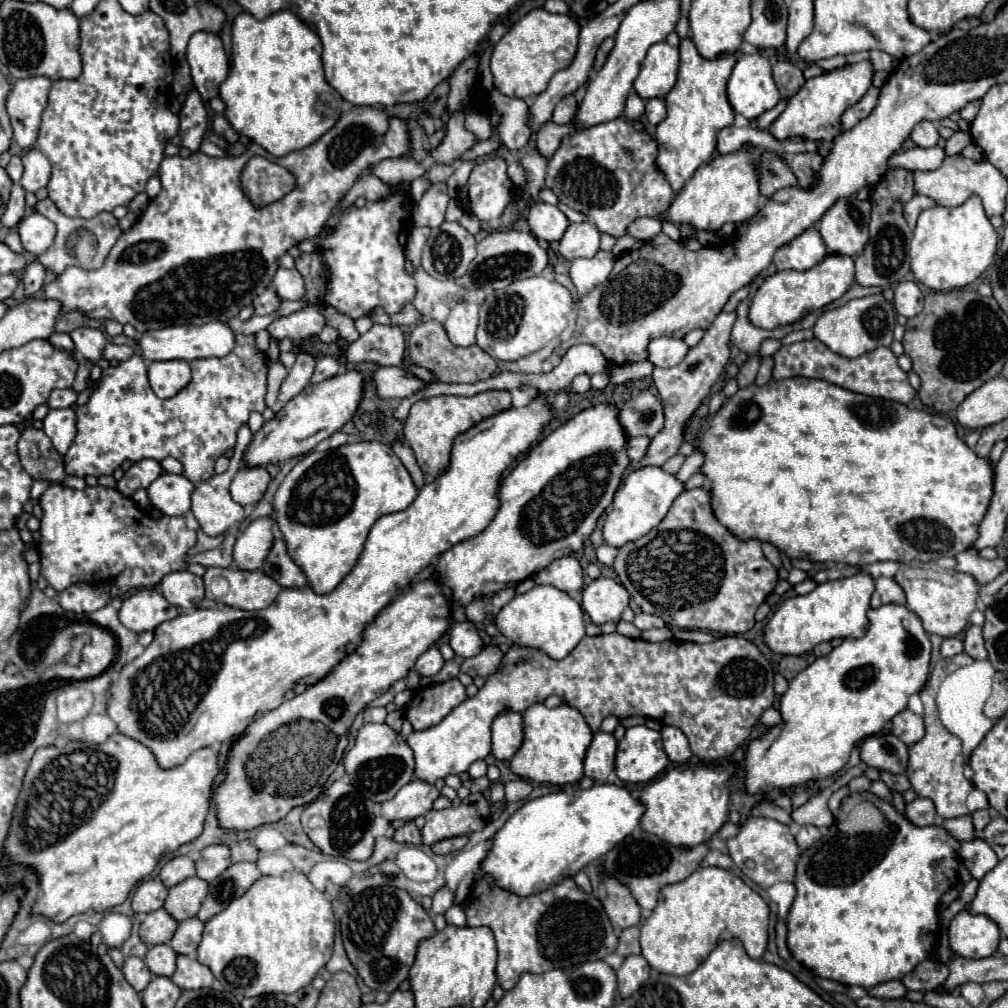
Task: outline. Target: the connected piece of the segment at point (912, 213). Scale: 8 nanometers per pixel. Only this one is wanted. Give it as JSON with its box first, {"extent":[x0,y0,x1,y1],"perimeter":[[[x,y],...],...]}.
{"extent":[905,196,937,228],"perimeter":[[[913,196],[907,204],[905,204],[905,220],[907,220],[907,224],[913,228],[915,226],[915,222],[917,222],[917,216],[923,212],[923,210],[927,210],[927,208],[933,208],[933,206],[937,206],[931,198],[927,198],[927,196]]]}

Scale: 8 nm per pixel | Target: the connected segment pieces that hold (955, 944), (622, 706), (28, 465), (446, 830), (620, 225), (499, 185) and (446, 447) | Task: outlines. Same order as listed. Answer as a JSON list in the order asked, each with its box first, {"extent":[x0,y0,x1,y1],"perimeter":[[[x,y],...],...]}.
[{"extent":[949,912,999,958],"perimeter":[[[959,912],[949,926],[949,946],[963,958],[987,958],[997,952],[999,926],[983,914]]]},{"extent":[407,632,775,784],"perimeter":[[[613,632],[599,634],[593,638],[585,636],[575,646],[575,650],[563,660],[553,660],[541,650],[511,646],[501,660],[501,668],[487,678],[485,686],[479,690],[477,696],[467,698],[463,704],[451,710],[439,724],[421,732],[411,732],[407,736],[407,744],[411,746],[415,756],[415,778],[435,784],[437,780],[443,780],[449,774],[467,772],[475,760],[483,760],[489,756],[491,722],[501,710],[509,708],[513,712],[525,712],[529,706],[543,702],[551,694],[563,698],[567,706],[577,708],[593,734],[601,730],[601,722],[607,716],[641,716],[659,720],[665,726],[675,726],[687,736],[691,752],[705,762],[729,758],[737,750],[737,746],[749,738],[749,732],[757,724],[759,716],[767,708],[771,708],[775,700],[773,668],[769,660],[759,652],[759,648],[743,636],[721,636],[709,644],[681,640],[665,640],[653,644],[641,638],[635,640]]]},{"extent":[19,428,65,482],"perimeter":[[[25,428],[19,438],[19,458],[33,480],[61,482],[65,478],[63,458],[43,430]]]},{"extent":[423,794,491,846],"perimeter":[[[469,794],[459,808],[429,810],[425,814],[423,844],[433,846],[439,840],[483,830],[491,818],[489,802],[483,794]]]},{"extent":[545,118,673,238],"perimeter":[[[615,118],[611,122],[587,130],[579,130],[573,136],[563,138],[559,150],[553,154],[553,158],[547,164],[545,186],[553,190],[559,202],[585,214],[589,222],[597,226],[599,232],[611,234],[613,238],[621,238],[633,220],[641,216],[659,218],[659,214],[663,214],[673,200],[673,190],[669,182],[655,168],[655,156],[657,156],[657,142],[647,132],[635,130],[623,118]]]},{"extent":[465,158,513,222],"perimeter":[[[489,158],[471,170],[465,186],[467,210],[481,222],[499,220],[511,202],[513,182],[507,176],[507,162],[503,158]]]},{"extent":[403,390,511,476],"perimeter":[[[489,390],[481,392],[477,396],[465,398],[465,396],[435,396],[435,398],[425,398],[419,400],[411,406],[409,418],[403,424],[405,432],[405,442],[411,446],[419,468],[425,474],[431,476],[441,476],[449,468],[449,458],[451,458],[451,448],[453,440],[457,434],[469,430],[471,426],[479,424],[485,418],[491,418],[503,410],[511,408],[511,394],[505,390]]]}]

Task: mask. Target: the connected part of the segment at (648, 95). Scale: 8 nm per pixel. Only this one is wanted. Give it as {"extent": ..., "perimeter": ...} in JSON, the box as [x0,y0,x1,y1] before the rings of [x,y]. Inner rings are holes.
{"extent":[635,42,679,100],"perimeter":[[[657,42],[649,48],[645,60],[641,62],[639,76],[635,78],[635,92],[643,100],[665,98],[667,92],[677,82],[679,50],[667,42]]]}

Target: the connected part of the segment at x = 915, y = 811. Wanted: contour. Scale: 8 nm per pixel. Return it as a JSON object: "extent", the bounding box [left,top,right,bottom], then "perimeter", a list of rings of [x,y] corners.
{"extent":[907,798,935,826],"perimeter":[[[917,798],[911,804],[907,804],[907,818],[915,826],[931,826],[935,824],[935,808],[933,802],[927,798]]]}

